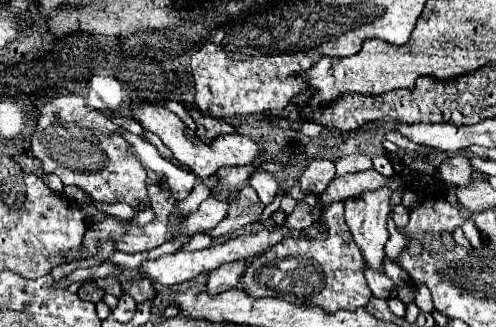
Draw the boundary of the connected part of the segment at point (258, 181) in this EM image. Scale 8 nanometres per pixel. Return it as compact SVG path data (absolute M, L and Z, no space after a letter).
M266 171L251 174L250 178L248 178L248 184L256 190L258 198L260 198L266 206L274 200L274 196L276 196L276 192L278 192L278 182L274 180L271 173Z

